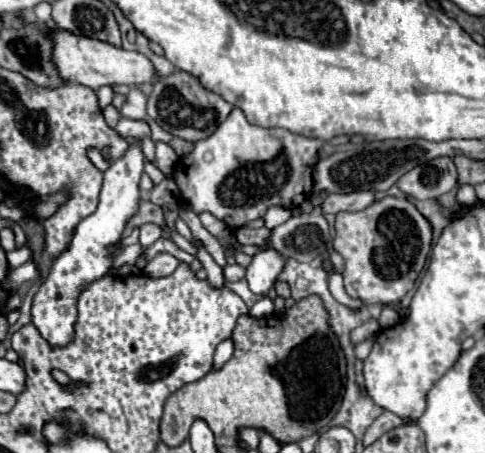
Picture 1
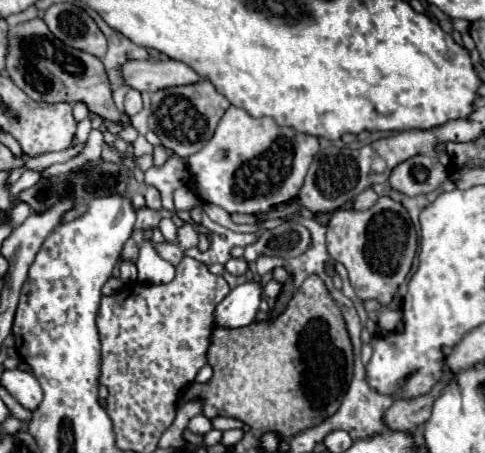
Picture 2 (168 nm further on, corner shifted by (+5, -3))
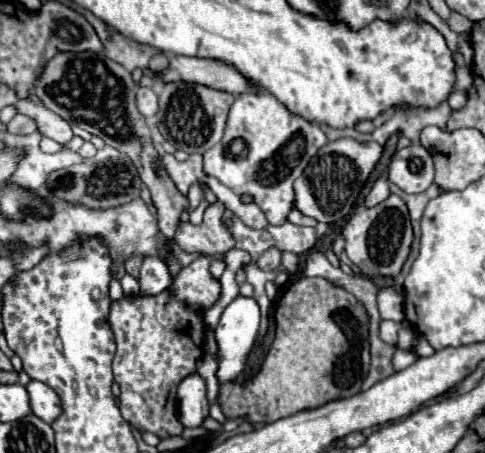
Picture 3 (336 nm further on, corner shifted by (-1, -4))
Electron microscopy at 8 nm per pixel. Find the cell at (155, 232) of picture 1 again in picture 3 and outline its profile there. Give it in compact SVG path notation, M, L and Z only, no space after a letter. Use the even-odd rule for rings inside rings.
M124 275L122 281L120 281L122 289L124 289L124 295L132 297L132 295L138 295L140 293L140 285L138 285L138 279L134 279L132 275Z

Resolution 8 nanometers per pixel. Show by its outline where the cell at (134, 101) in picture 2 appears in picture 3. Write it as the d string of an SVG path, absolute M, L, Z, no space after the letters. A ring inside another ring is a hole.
M138 87L138 91L136 91L136 105L138 105L138 111L144 117L152 117L158 111L158 97L156 97L156 93L152 89Z

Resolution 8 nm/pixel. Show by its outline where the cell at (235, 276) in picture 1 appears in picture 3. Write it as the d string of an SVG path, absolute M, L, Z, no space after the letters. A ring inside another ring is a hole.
M268 249L258 261L256 261L256 265L260 267L260 269L264 269L264 271L274 271L274 269L278 269L278 265L280 265L280 251L278 249Z

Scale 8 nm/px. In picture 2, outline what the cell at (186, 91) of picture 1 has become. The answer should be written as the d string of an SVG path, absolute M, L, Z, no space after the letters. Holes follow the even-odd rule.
M202 80L190 86L174 86L164 88L152 94L152 114L150 114L150 130L160 138L164 148L170 148L182 158L196 154L214 134L216 124L220 122L222 114L228 110L230 102L226 96L216 92L216 88Z

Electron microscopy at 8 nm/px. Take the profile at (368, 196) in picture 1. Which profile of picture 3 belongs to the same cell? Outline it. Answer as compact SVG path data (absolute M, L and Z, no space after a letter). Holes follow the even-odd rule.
M380 177L376 183L374 183L374 187L372 187L372 191L368 193L368 197L366 197L366 207L374 207L374 205L378 205L378 203L382 203L386 197L390 195L390 189L388 189L388 181L384 179L384 177Z

